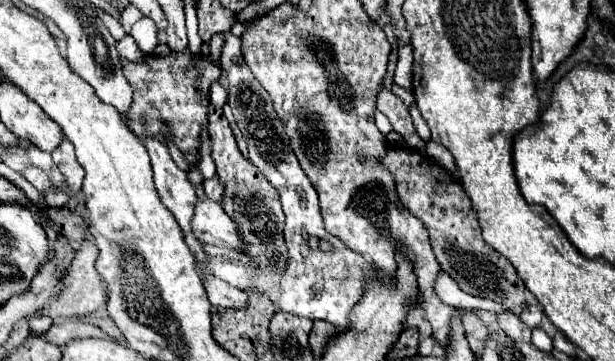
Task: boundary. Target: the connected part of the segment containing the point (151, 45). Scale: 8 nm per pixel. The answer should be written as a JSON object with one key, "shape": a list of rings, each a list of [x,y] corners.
{"shape":[[[146,16],[140,18],[140,20],[132,26],[130,34],[134,36],[134,40],[136,40],[136,44],[138,44],[138,48],[140,48],[142,52],[154,52],[154,48],[158,46],[156,26],[154,26],[154,22],[152,22],[150,18],[146,18]]]}

